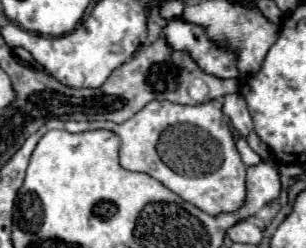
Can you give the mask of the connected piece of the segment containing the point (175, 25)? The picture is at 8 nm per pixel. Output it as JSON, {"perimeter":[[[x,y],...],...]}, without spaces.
{"perimeter":[[[172,19],[164,27],[164,35],[168,39],[168,45],[174,49],[184,49],[194,55],[194,61],[210,75],[228,79],[238,77],[236,69],[236,55],[228,49],[218,49],[208,41],[204,35],[204,29],[186,23],[182,19]]]}

